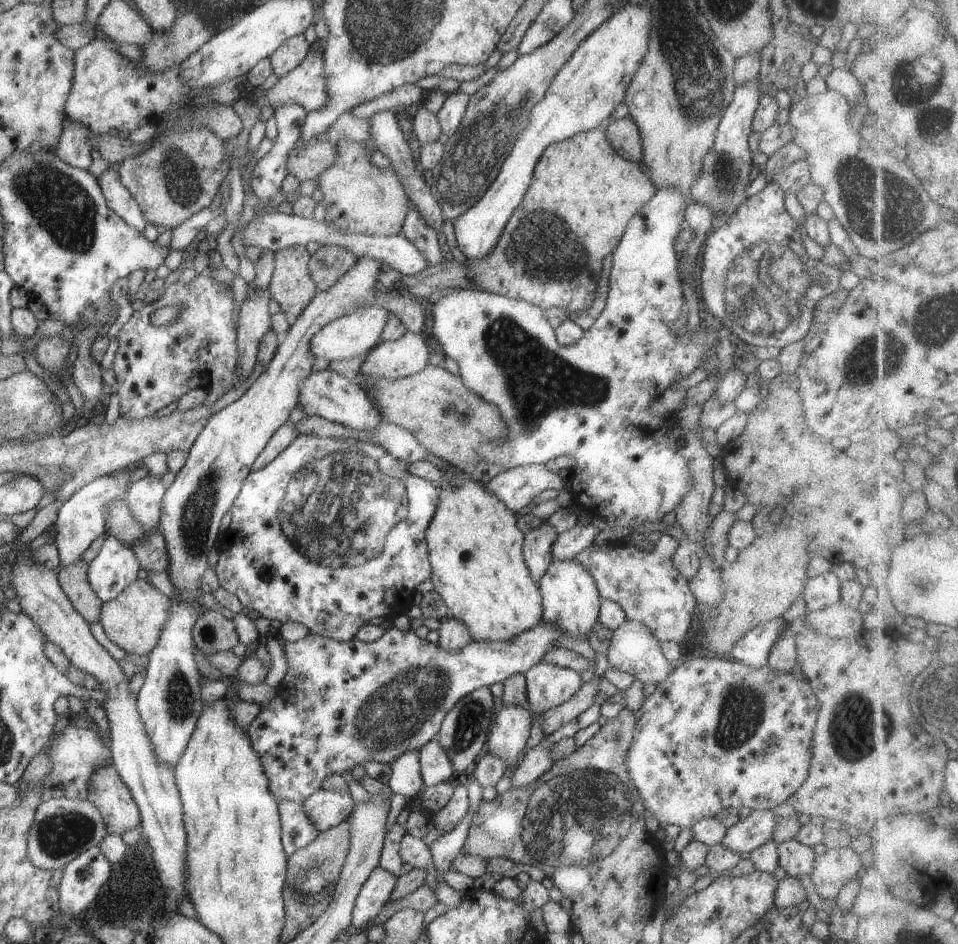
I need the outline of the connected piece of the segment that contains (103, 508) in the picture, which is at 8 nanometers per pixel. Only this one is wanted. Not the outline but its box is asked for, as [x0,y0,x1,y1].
[55,462,142,569]

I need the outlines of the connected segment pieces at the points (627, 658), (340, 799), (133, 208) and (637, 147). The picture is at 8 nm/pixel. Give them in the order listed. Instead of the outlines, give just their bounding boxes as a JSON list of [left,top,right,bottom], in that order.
[[607,620,675,685],[303,788,355,832],[97,169,148,233],[604,116,643,163]]

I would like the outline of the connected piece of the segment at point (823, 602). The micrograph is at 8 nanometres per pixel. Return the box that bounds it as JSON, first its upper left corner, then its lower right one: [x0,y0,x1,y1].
[802,572,840,612]

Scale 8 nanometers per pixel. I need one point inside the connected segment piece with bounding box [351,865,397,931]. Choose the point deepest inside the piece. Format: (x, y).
(376, 892)

